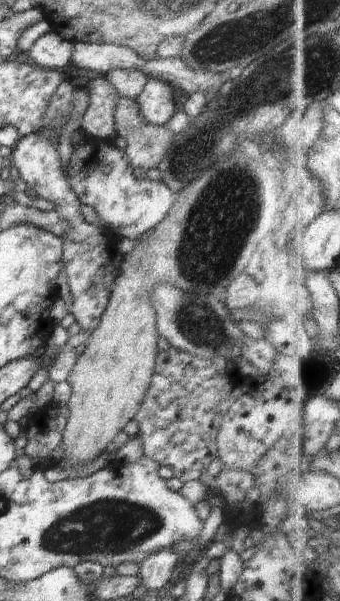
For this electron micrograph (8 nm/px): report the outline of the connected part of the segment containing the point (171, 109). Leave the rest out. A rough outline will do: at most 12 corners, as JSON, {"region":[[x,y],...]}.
{"region":[[149,77],[135,101],[149,124],[175,114],[173,87]]}

